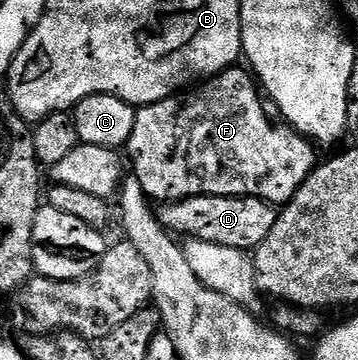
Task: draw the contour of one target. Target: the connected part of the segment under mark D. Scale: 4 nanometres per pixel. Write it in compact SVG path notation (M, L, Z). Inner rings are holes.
M198 195L188 199L178 199L176 203L164 203L158 208L159 224L172 236L190 237L201 242L225 246L244 253L254 252L255 248L273 233L279 211L276 204L248 195Z

